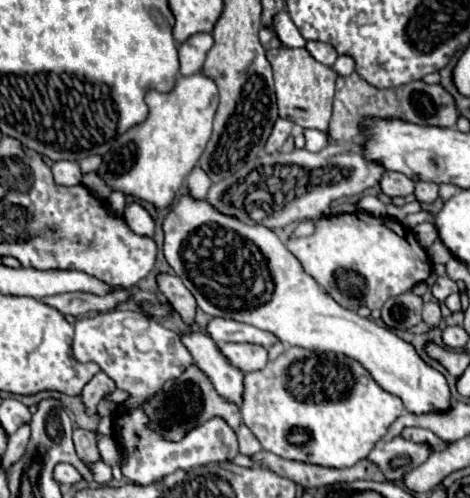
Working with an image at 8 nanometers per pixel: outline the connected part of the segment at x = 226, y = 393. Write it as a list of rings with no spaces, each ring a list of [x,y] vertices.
[[[186,330],[180,338],[184,346],[192,352],[194,362],[200,366],[200,370],[212,380],[216,392],[222,398],[240,404],[244,372],[236,370],[236,366],[232,366],[228,358],[220,354],[220,348],[208,334],[198,330]]]

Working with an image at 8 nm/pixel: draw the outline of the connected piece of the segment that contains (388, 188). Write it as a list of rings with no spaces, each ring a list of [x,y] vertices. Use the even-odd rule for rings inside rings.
[[[384,172],[382,180],[380,180],[380,188],[386,196],[396,198],[396,196],[408,196],[414,192],[414,180],[410,180],[408,176],[400,174],[400,172]]]

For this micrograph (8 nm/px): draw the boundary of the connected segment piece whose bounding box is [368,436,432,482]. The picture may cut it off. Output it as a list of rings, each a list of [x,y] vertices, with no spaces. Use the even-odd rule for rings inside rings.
[[[394,438],[392,442],[378,442],[368,460],[380,466],[386,480],[400,482],[402,474],[414,470],[424,464],[432,454],[432,446],[428,442],[408,442],[404,438]]]

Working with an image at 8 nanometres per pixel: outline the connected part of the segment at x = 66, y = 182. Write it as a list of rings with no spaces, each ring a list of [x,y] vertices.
[[[72,160],[54,162],[52,164],[52,174],[54,174],[54,180],[62,186],[74,186],[74,184],[80,184],[80,180],[82,180],[80,164],[72,162]]]

